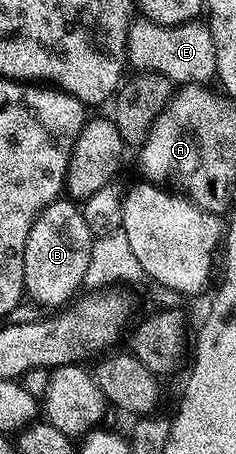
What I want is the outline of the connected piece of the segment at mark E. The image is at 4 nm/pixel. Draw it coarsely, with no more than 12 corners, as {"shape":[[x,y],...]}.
{"shape":[[133,21],[127,65],[173,84],[217,77],[212,31]]}

